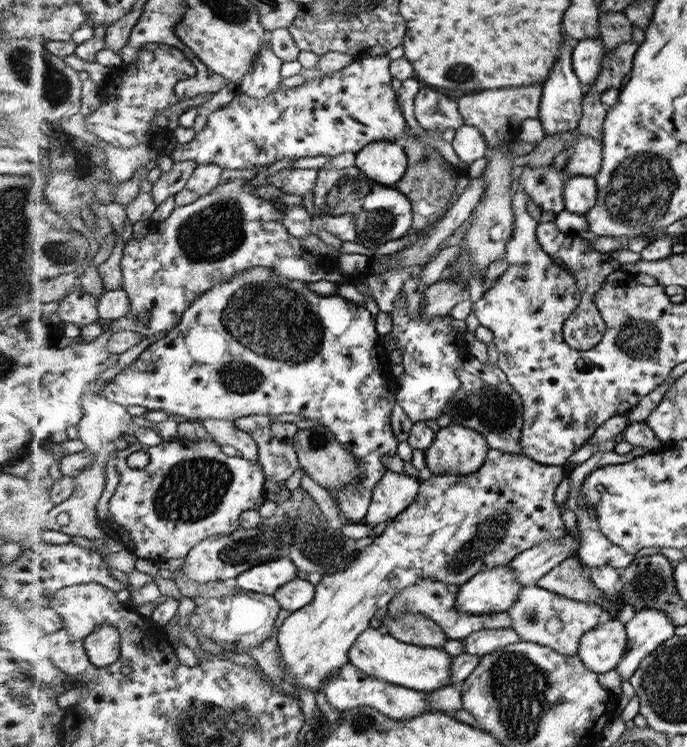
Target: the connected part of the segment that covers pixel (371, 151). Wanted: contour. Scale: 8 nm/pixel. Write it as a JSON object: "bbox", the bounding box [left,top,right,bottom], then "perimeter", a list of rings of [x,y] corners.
{"bbox":[355,141,407,187],"perimeter":[[[378,141],[355,154],[355,165],[373,181],[392,187],[406,176],[407,153],[403,143]]]}

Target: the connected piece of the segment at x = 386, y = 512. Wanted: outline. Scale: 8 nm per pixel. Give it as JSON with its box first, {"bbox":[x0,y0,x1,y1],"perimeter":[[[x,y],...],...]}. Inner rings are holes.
{"bbox":[363,471,420,527],"perimeter":[[[386,471],[372,493],[371,506],[363,522],[375,527],[398,517],[418,496],[420,481],[408,474]]]}

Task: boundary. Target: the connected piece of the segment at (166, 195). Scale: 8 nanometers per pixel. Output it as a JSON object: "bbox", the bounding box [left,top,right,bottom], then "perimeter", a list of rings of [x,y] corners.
{"bbox":[151,160,199,205],"perimeter":[[[194,160],[175,161],[175,165],[171,171],[162,173],[161,179],[156,181],[151,194],[153,200],[159,205],[166,200],[170,200],[172,196],[176,196],[178,192],[182,192],[187,188],[190,177],[196,172],[199,163]]]}

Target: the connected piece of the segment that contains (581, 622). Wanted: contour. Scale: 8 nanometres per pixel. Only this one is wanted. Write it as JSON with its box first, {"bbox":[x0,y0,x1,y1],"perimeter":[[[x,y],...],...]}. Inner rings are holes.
{"bbox":[507,584,602,656],"perimeter":[[[534,584],[522,587],[519,599],[507,613],[511,617],[511,627],[518,633],[520,640],[540,643],[540,646],[551,647],[564,656],[577,656],[581,639],[589,630],[597,628],[602,611],[601,607],[594,603],[564,598]]]}

